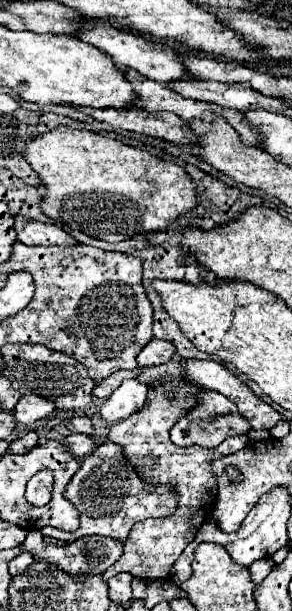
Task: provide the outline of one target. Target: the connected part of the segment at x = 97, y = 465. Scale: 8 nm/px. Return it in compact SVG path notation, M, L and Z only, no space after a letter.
M110 441L96 447L90 457L82 461L78 473L66 485L64 497L80 511L80 527L72 533L54 527L42 529L42 535L60 541L76 541L82 535L108 535L126 541L134 523L148 517L166 517L172 513L172 509L176 509L176 497L170 493L170 487L156 489L142 483L136 471L126 463L120 447Z

